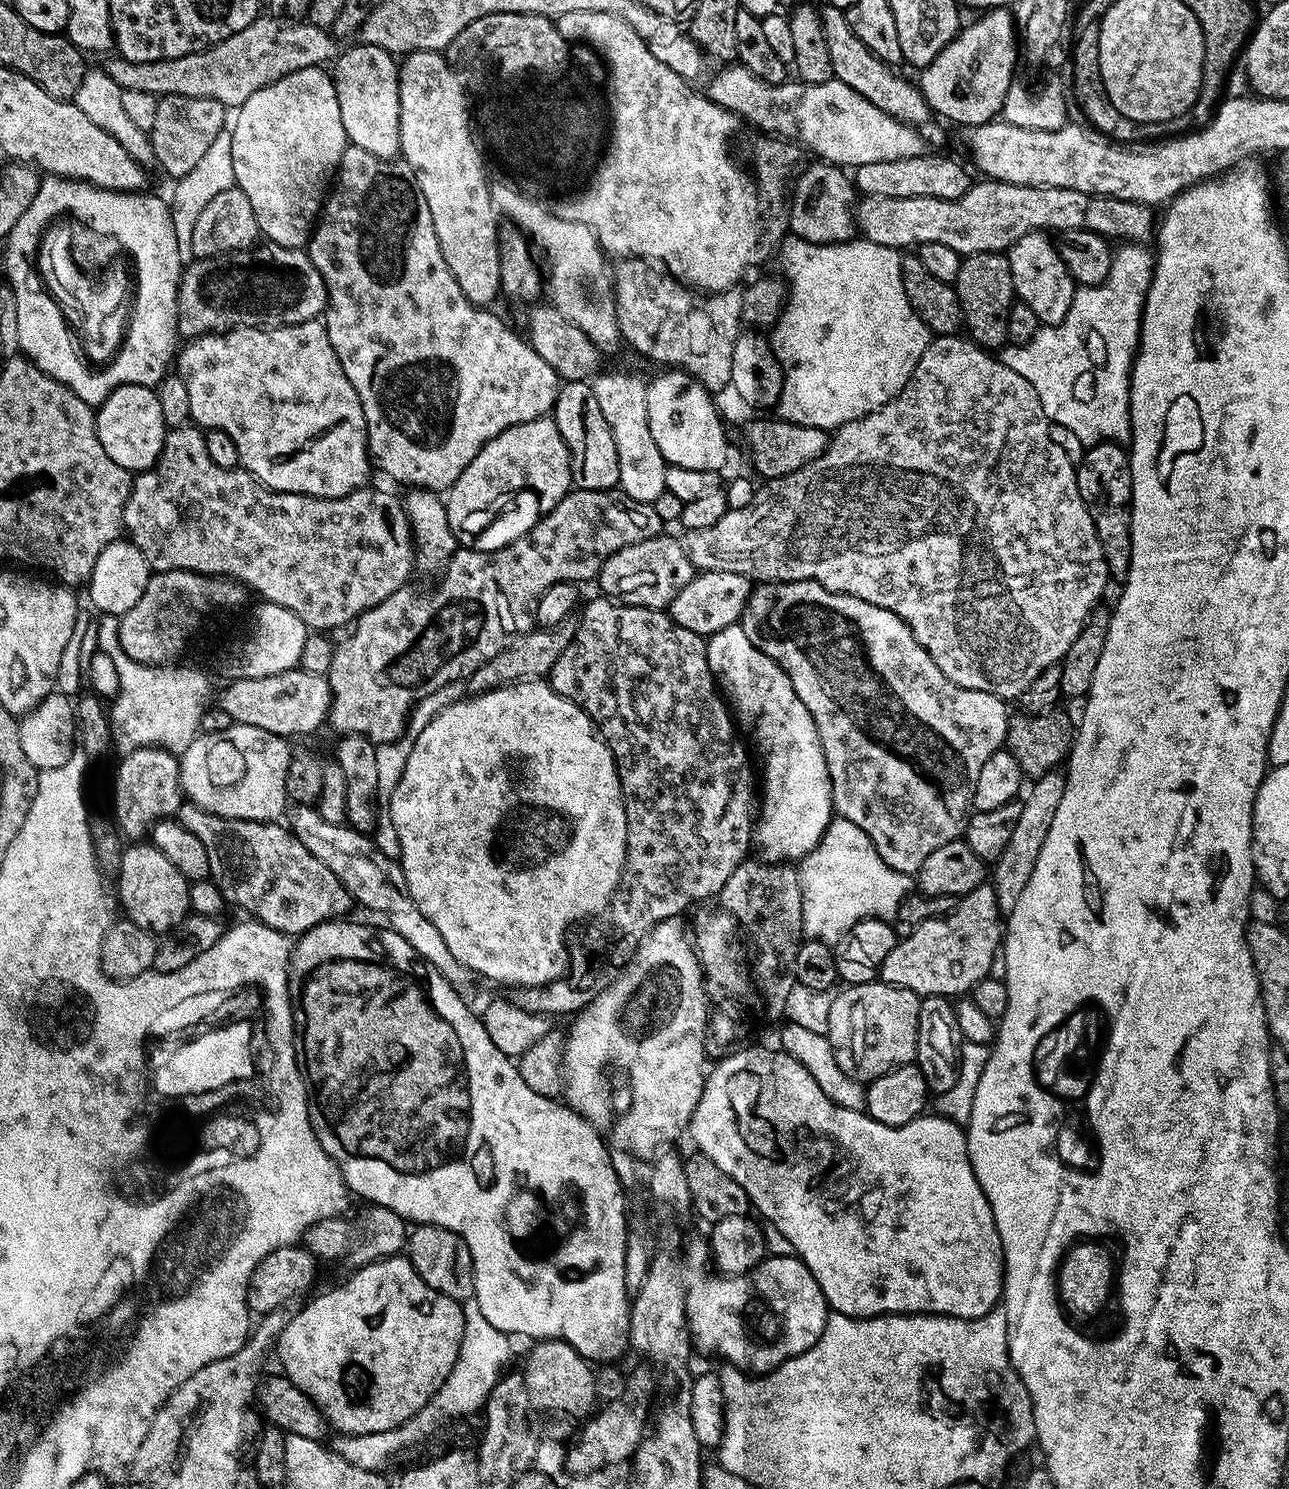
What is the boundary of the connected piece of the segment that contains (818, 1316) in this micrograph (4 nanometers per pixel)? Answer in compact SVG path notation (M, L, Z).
M707 1239L689 1242L688 1249L682 1252L688 1275L684 1306L688 1331L699 1351L701 1348L704 1352L721 1356L725 1365L752 1374L765 1374L819 1342L828 1321L828 1303L818 1282L814 1282L814 1274L810 1274L799 1256L787 1255L769 1255L742 1276L708 1276L704 1269L710 1264Z

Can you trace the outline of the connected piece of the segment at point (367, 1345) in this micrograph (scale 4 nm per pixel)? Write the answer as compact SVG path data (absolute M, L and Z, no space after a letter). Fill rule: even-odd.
M397 1254L379 1260L373 1260L360 1266L360 1269L349 1278L345 1284L340 1284L337 1288L332 1288L329 1292L324 1292L321 1296L316 1296L301 1312L297 1311L292 1317L292 1321L282 1330L279 1340L276 1341L274 1349L275 1355L280 1355L280 1364L283 1375L288 1377L298 1390L302 1390L314 1403L316 1403L325 1420L337 1433L346 1435L378 1434L379 1432L391 1432L402 1422L406 1422L446 1382L450 1370L454 1370L454 1362L458 1358L458 1350L462 1346L462 1334L464 1333L464 1309L461 1301L446 1298L446 1294L438 1294L414 1270L414 1266L408 1261L407 1255Z

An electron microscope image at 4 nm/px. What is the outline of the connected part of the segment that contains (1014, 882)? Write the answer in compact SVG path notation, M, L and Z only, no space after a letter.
M1057 770L1035 777L1031 781L1032 789L1025 791L1022 796L1022 814L1018 818L1018 826L1010 837L1006 850L994 862L990 872L990 883L996 890L998 906L1001 913L1007 914L1014 910L1022 890L1030 882L1030 874L1034 874L1034 862L1038 862L1038 853L1042 851L1042 842L1046 842L1046 833L1050 830L1050 822L1054 822L1054 813L1062 803L1062 794L1066 794L1065 773Z

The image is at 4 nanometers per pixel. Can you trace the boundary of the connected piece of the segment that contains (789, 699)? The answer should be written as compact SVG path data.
M731 624L722 630L718 630L714 635L707 637L708 661L710 662L710 670L713 678L718 682L718 687L726 697L727 703L730 705L730 711L734 717L735 723L741 729L748 728L748 732L752 735L752 740L756 743L756 752L760 755L760 760L764 763L764 780L762 776L762 803L758 808L758 819L754 829L754 844L758 849L759 855L769 862L799 862L805 856L809 856L814 849L820 844L820 839L824 831L828 829L828 823L834 819L834 809L832 806L832 783L828 777L826 770L826 758L822 754L822 746L818 738L818 730L814 726L814 718L810 718L810 710L806 710L806 706L802 706L802 698L798 698L798 694L794 694L794 686L790 682L790 678L780 668L779 664L775 664L766 654L762 654L762 650L758 650L754 646L754 642L750 642L750 638L746 638L746 630L740 624Z

